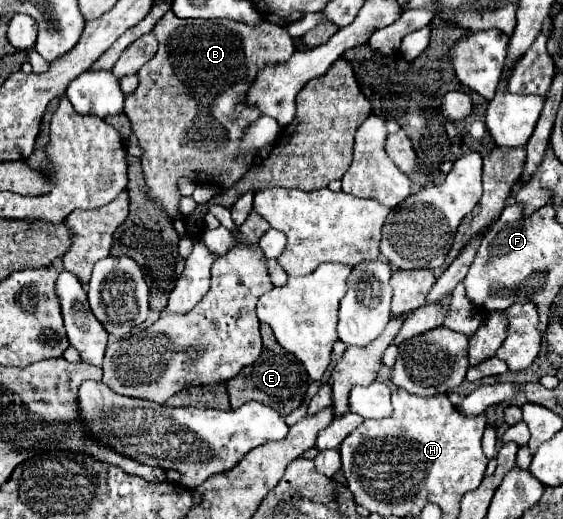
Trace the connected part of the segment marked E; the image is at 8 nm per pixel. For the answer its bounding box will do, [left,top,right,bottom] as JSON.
[227,323,307,417]

